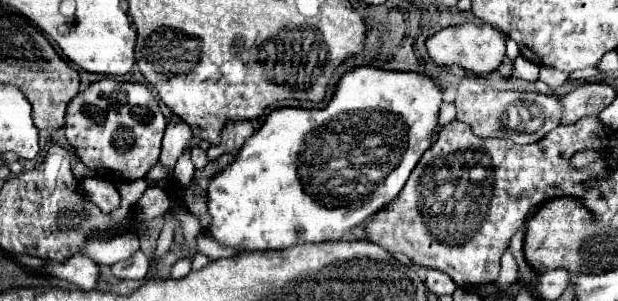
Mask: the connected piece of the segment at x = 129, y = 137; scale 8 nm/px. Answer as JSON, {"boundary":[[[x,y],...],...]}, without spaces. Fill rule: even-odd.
{"boundary":[[[102,79],[68,103],[64,129],[68,143],[88,169],[110,181],[136,181],[158,163],[166,119],[146,85]]]}

